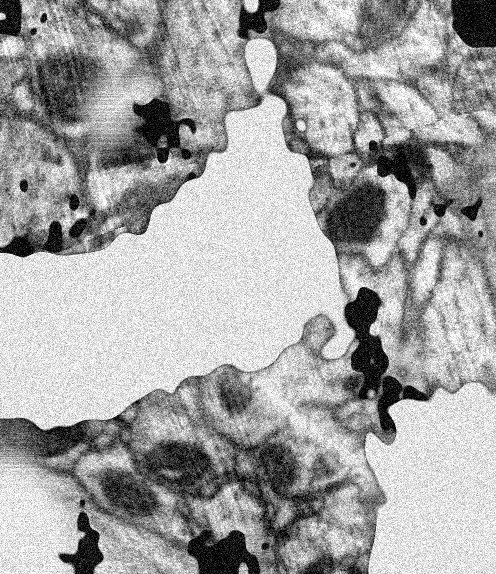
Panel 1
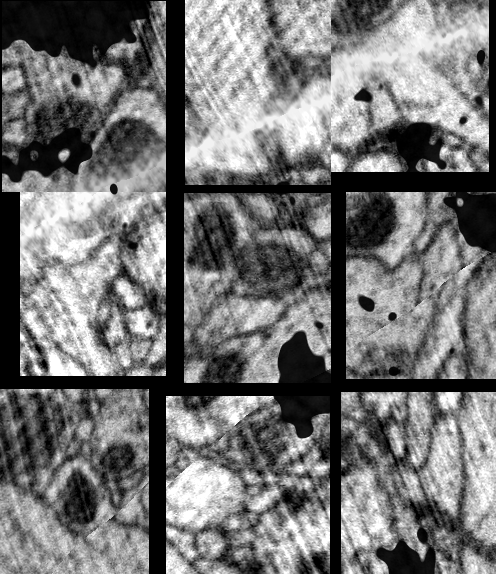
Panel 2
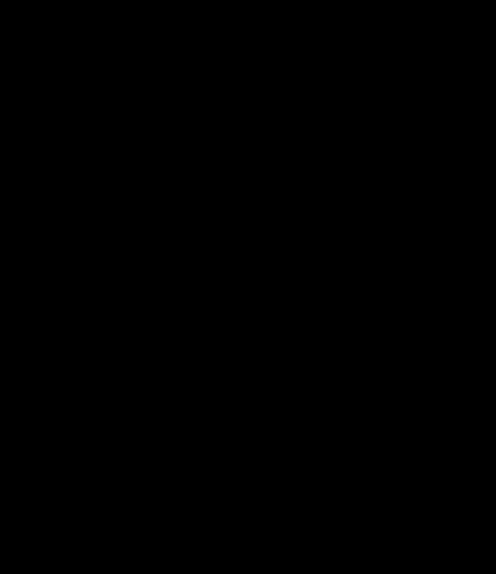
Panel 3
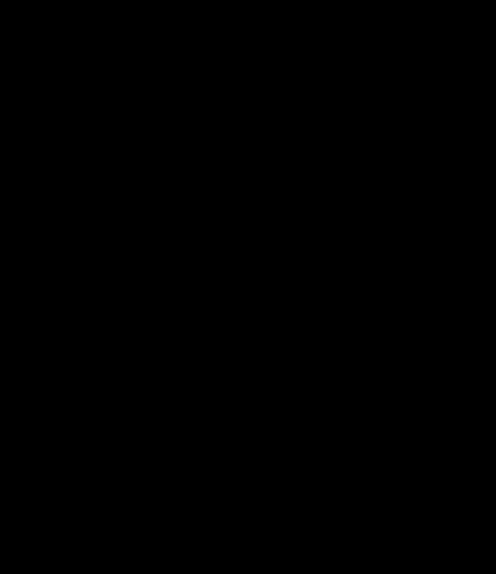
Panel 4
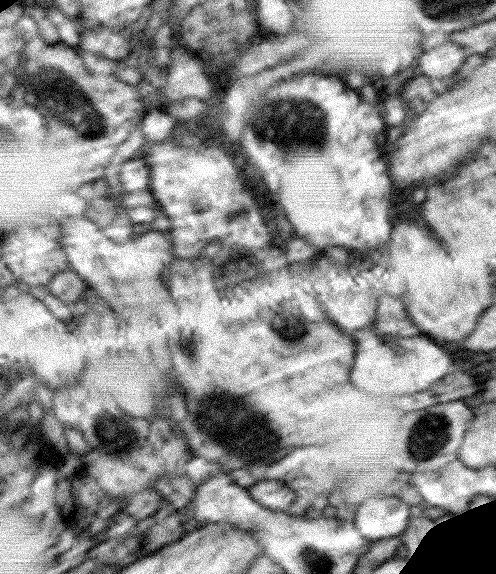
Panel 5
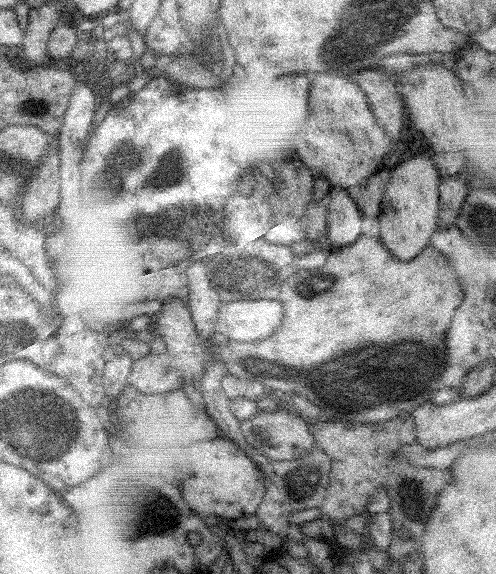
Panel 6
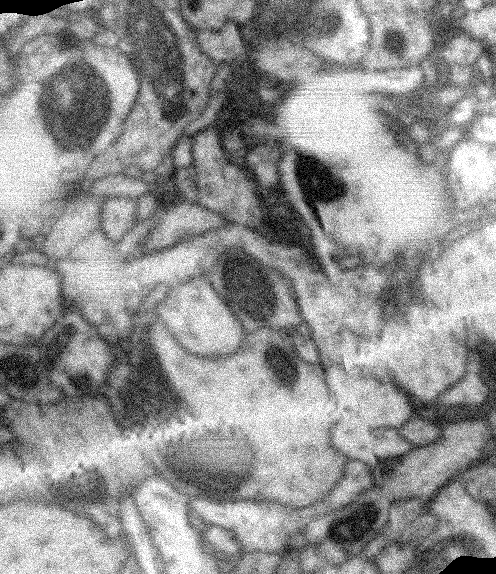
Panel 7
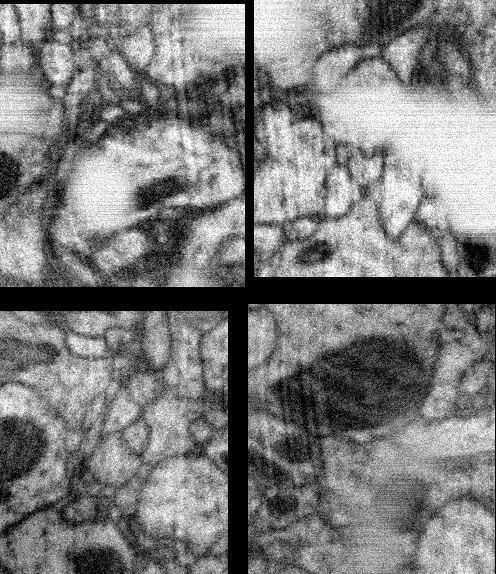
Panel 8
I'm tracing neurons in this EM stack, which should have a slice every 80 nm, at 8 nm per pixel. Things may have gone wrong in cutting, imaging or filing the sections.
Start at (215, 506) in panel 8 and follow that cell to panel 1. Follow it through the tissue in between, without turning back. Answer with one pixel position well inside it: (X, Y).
(232, 524)

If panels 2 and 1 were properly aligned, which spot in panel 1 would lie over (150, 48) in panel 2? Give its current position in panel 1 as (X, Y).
(160, 34)

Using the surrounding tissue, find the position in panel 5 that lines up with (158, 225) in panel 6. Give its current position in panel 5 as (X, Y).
(260, 199)

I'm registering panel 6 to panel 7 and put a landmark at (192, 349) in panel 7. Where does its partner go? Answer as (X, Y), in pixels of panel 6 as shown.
(273, 337)

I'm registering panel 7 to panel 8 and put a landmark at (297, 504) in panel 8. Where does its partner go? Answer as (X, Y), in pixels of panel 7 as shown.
(22, 383)

